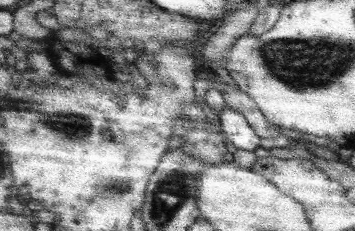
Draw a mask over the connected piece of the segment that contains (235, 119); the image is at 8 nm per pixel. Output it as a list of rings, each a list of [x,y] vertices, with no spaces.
[[[224,109],[220,115],[220,125],[224,127],[228,141],[238,151],[256,151],[260,147],[262,137],[256,133],[256,129],[250,125],[250,121],[242,113]]]

